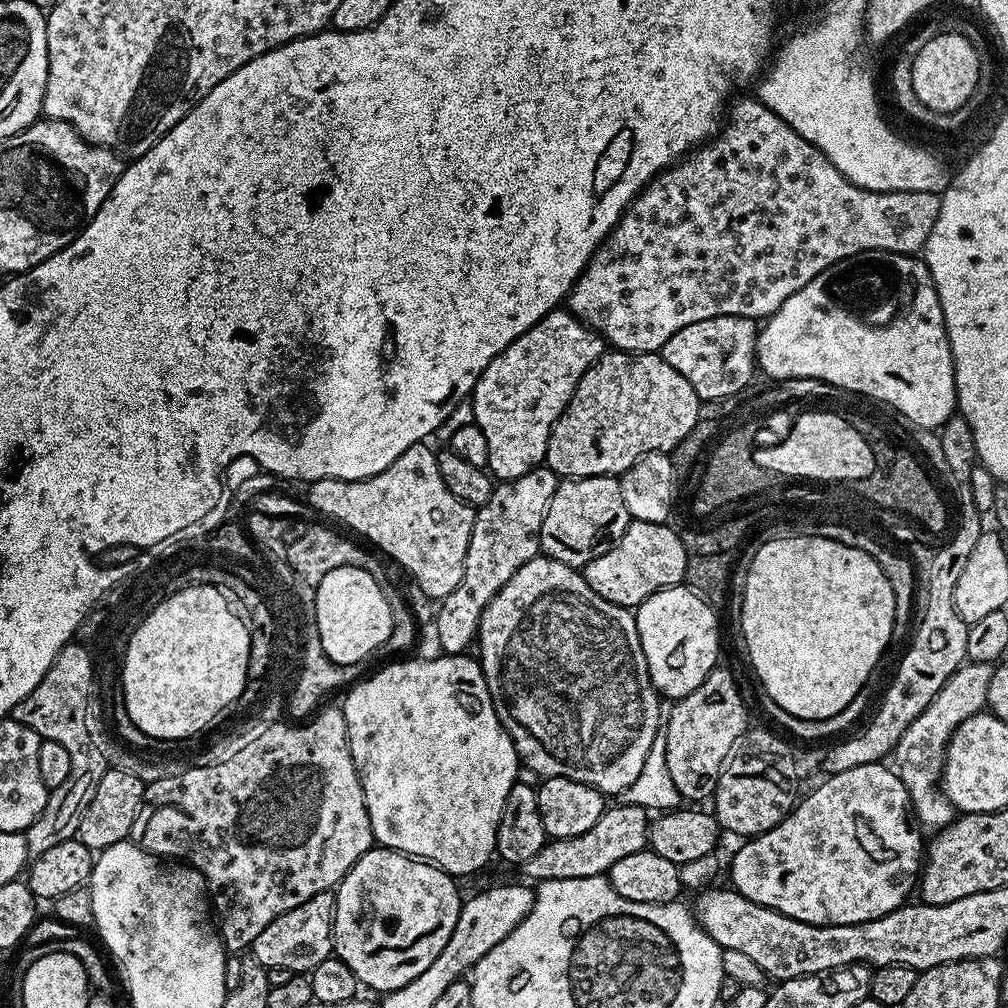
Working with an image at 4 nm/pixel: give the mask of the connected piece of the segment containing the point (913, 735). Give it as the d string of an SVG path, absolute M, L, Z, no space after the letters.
M965 662L957 668L956 673L946 681L942 690L932 699L930 706L910 722L910 726L896 743L894 753L895 771L900 781L906 786L911 811L920 821L921 829L936 828L942 830L954 819L954 809L946 798L942 787L944 761L948 758L948 744L966 718L977 716L985 711L990 690L990 678L993 665Z

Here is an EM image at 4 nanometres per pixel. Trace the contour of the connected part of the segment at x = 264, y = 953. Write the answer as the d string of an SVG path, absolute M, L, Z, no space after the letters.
M331 891L314 894L302 906L294 906L294 910L286 910L262 934L258 934L252 943L251 955L267 970L279 970L287 974L308 974L318 962L333 955L332 919L334 918L335 895Z

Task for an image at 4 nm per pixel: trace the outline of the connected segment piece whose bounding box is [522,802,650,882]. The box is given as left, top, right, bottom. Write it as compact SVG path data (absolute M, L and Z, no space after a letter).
M623 802L617 804L617 808L605 807L598 822L594 822L594 826L586 830L586 834L578 834L561 840L549 839L548 843L542 846L542 850L538 850L534 858L530 858L530 862L522 865L522 872L529 876L527 879L543 882L562 878L602 876L607 874L610 866L614 866L614 862L618 862L618 858L627 858L629 854L645 851L649 847L649 809Z

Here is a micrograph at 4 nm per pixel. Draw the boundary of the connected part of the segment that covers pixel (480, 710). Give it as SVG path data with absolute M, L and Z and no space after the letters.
M436 654L433 660L397 659L400 660L397 664L386 665L381 672L374 673L369 680L362 681L363 679L361 679L351 689L353 692L345 698L344 704L342 703L344 721L348 727L350 754L354 758L354 766L362 782L366 810L370 814L373 841L381 848L393 848L395 852L405 852L407 856L427 860L439 866L442 871L447 872L453 878L468 876L471 872L486 867L488 859L493 859L496 851L496 831L498 822L502 818L502 810L506 806L506 794L510 794L512 785L518 780L516 747L508 737L508 731L501 726L498 714L494 710L490 690L486 686L486 678L484 671L480 668L479 659L472 657L471 660L470 657L471 655L468 654L458 656Z

